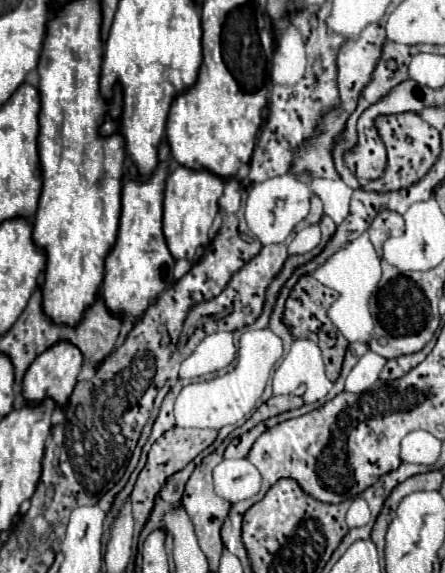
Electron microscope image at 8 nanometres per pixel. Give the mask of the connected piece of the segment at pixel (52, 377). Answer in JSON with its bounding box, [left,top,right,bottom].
[23,342,83,406]

